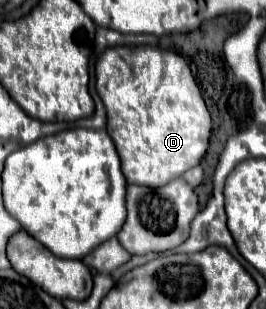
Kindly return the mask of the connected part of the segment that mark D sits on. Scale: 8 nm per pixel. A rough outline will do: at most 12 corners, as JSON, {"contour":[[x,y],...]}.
{"contour":[[153,46],[95,62],[127,184],[199,164],[211,116],[187,62]]}

